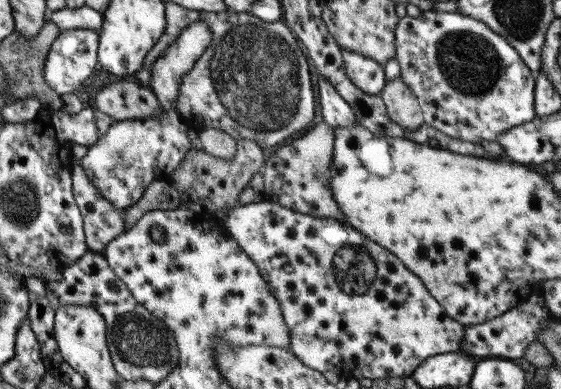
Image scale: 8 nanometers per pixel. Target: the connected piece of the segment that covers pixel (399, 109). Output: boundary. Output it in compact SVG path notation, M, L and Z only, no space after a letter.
M400 77L386 82L378 95L385 105L387 117L399 127L413 131L424 123L415 95L401 82Z

